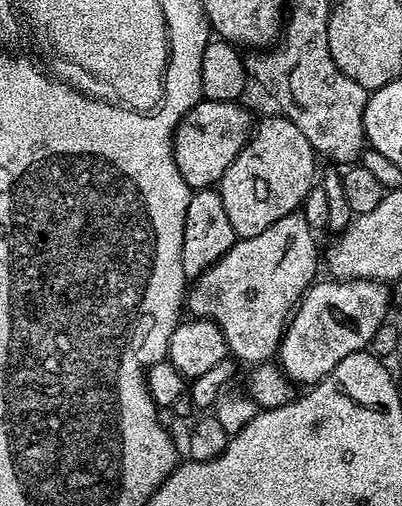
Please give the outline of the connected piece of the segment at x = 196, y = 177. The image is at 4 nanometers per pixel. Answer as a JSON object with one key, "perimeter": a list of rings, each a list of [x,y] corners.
{"perimeter":[[[201,98],[178,122],[176,133],[172,135],[172,149],[174,150],[174,162],[178,166],[178,174],[187,182],[189,189],[199,190],[219,185],[222,174],[238,158],[238,154],[246,146],[254,131],[254,119],[243,108],[243,103],[231,100],[230,102],[218,102]]]}

